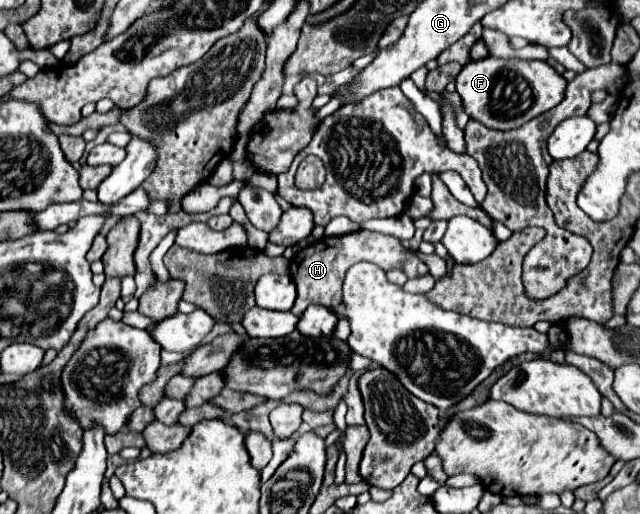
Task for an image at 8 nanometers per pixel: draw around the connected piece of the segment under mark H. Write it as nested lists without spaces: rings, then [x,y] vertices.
[[[355,231],[347,233],[341,237],[323,237],[315,241],[315,245],[301,249],[293,259],[291,259],[291,279],[297,285],[297,299],[293,305],[293,313],[299,317],[305,313],[309,305],[327,305],[329,309],[339,307],[343,303],[343,279],[345,273],[351,265],[359,261],[371,261],[379,265],[383,271],[391,269],[401,269],[409,279],[421,277],[427,273],[427,265],[417,259],[403,243],[393,237],[393,235],[383,235],[375,231]]]

